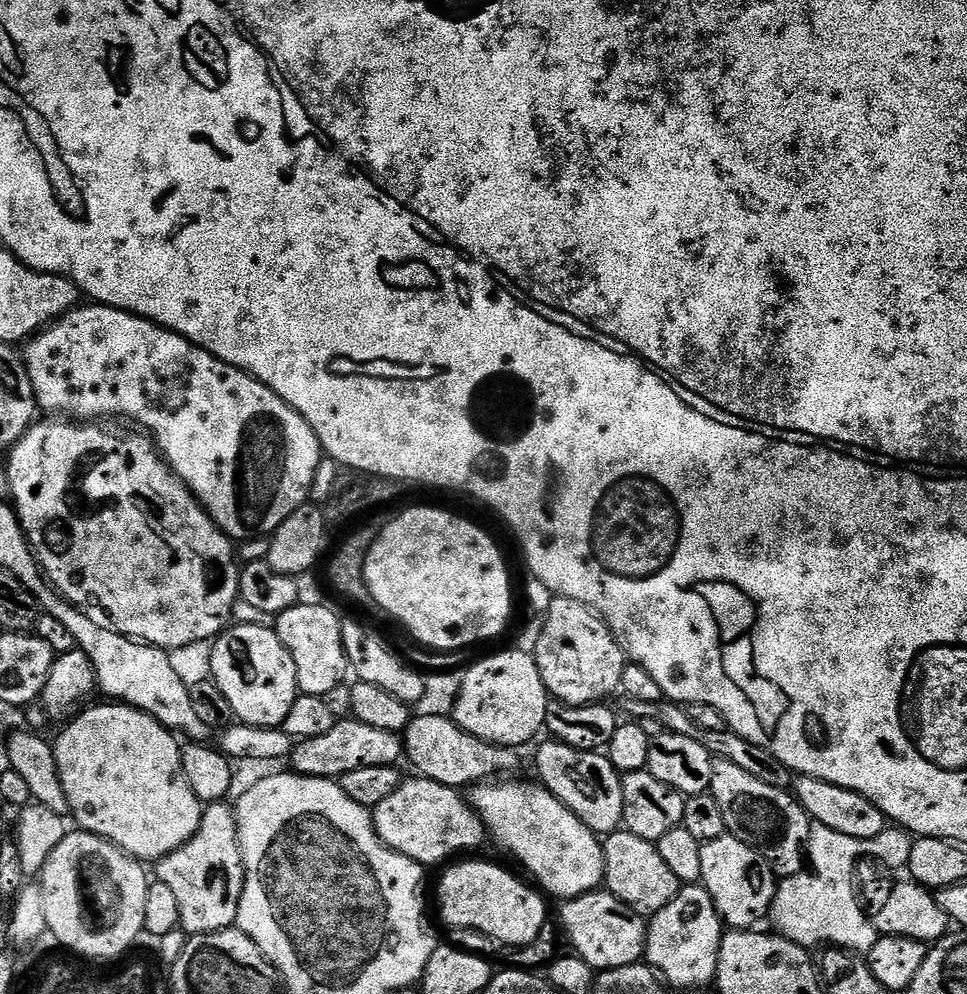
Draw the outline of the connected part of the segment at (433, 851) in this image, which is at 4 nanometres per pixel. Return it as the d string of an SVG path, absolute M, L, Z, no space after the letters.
M417 775L416 780L401 779L398 790L371 809L378 838L395 852L425 866L443 865L455 852L476 848L486 840L486 829L471 803L459 791Z

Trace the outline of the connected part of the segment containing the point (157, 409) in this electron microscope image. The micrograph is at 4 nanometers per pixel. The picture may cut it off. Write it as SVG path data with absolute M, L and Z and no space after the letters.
M95 302L87 306L89 308L77 306L60 319L53 320L47 328L37 332L23 345L25 348L24 352L22 348L22 359L28 368L30 382L34 386L36 395L36 406L41 413L52 418L71 418L76 422L96 422L101 419L99 416L125 416L128 420L137 420L141 424L137 425L150 433L152 442L156 445L156 451L164 457L164 461L172 468L173 474L190 489L196 501L208 511L208 517L233 542L271 537L276 528L282 526L282 522L290 518L290 514L294 514L294 510L309 503L314 470L318 470L322 449L311 426L285 400L278 398L274 390L270 390L248 373L214 358L197 344L191 344L185 336L180 336L169 328L162 328L159 324L144 319L143 316L135 316L133 312L123 312L117 308L107 308L104 304Z

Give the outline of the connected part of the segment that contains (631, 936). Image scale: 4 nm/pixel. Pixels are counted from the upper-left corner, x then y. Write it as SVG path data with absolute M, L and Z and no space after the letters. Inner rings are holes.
M606 890L587 892L572 900L563 901L560 907L560 924L572 943L571 951L581 956L593 970L621 968L641 963L648 946L648 924L630 906L618 902Z

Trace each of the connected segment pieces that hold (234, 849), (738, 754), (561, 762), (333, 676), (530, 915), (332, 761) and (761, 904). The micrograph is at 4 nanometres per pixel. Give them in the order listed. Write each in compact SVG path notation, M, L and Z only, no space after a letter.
M228 802L207 805L194 838L190 838L190 842L186 842L170 855L155 861L154 868L156 868L155 879L166 882L166 886L170 886L170 891L174 893L178 901L180 928L188 936L201 936L207 932L217 932L223 928L233 927L244 889L244 863L236 833L236 813L233 805Z
M625 697L622 702L623 710L631 715L629 716L631 719L639 721L646 717L655 718L663 723L665 731L693 739L699 745L705 746L713 757L734 762L736 766L741 767L746 773L761 779L768 786L774 786L775 789L787 791L793 785L794 774L789 771L784 763L778 762L768 751L754 746L748 740L742 739L742 737L731 730L702 730L700 726L696 726L694 722L690 721L687 711L681 705L676 704L675 701L663 700L658 703L650 703Z
M548 738L536 752L539 783L562 802L591 832L607 834L623 825L622 776L603 751L587 752L561 740Z
M295 604L274 620L276 636L294 658L296 687L305 696L324 696L339 684L345 683L349 671L348 659L342 646L341 617L336 617L324 604Z
M484 860L455 864L443 869L444 877L436 888L440 916L450 927L473 928L512 948L524 948L539 938L548 920L548 908L544 905L545 897L535 887L527 888L514 873Z
M355 718L341 719L326 734L318 738L301 740L293 747L290 757L291 771L297 776L322 776L339 778L350 770L362 770L362 766L396 766L404 756L404 742L399 732L377 730Z
M725 834L722 838L714 838L710 842L701 844L702 850L702 878L700 884L710 894L714 906L718 910L721 921L732 930L752 930L757 927L760 919L767 917L772 911L772 903L776 897L778 877L772 873L772 867L762 858L758 850L746 846L738 838Z

